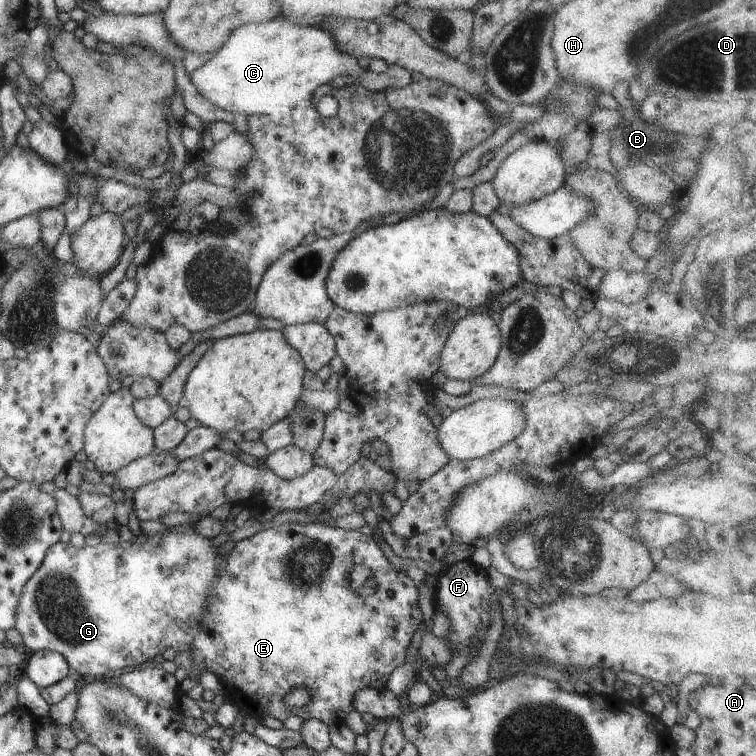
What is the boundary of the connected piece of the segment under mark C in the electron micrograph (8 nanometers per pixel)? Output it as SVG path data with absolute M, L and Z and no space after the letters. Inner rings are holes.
M279 15L265 22L247 23L235 28L223 42L223 46L205 64L188 74L188 77L197 94L201 94L207 102L225 112L247 117L251 114L271 116L289 112L303 101L314 98L319 86L329 84L331 78L355 77L361 71L357 58L341 54L335 48L335 42L327 30L315 25L291 24Z

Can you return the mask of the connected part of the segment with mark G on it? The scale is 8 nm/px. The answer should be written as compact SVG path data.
M195 523L173 526L163 534L147 536L139 534L132 536L131 545L126 544L105 544L103 542L94 546L85 545L81 548L74 547L70 542L54 542L45 552L43 560L39 563L39 568L35 570L29 580L23 584L19 604L15 609L15 626L21 635L22 648L29 653L36 650L47 649L63 656L69 669L75 670L76 678L79 681L92 678L104 678L107 675L127 670L132 667L152 664L152 660L157 654L161 654L167 648L172 648L176 652L190 648L191 642L199 632L199 624L203 614L207 612L207 596L209 588L215 580L215 574L223 562L223 555L220 555L217 546L211 545L209 538L203 537L194 532Z

